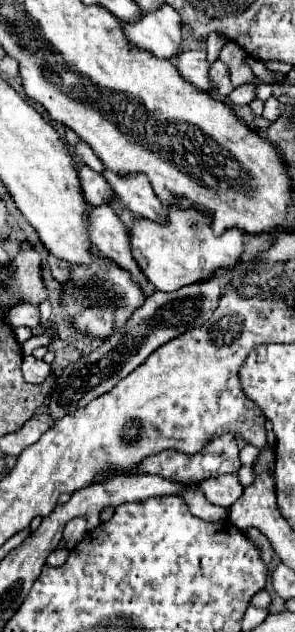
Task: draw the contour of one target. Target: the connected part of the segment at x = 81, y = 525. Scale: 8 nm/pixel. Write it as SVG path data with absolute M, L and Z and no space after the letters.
M76 517L76 519L70 519L66 523L66 529L64 529L64 539L68 541L70 549L84 537L86 533L86 521L82 517Z

